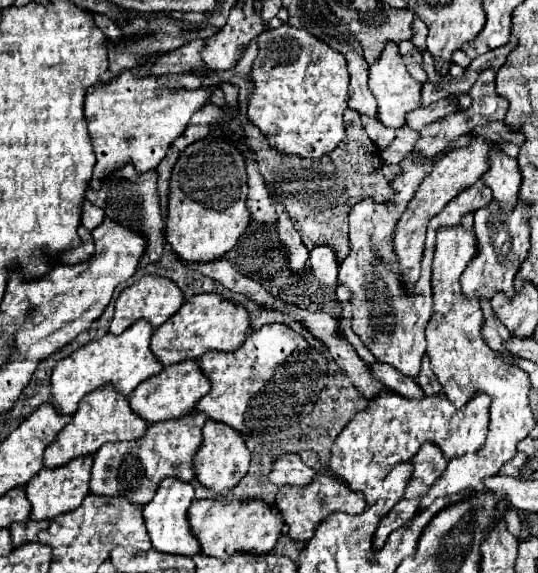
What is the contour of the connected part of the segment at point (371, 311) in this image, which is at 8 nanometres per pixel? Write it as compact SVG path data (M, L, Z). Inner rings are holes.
M408 154L400 162L404 174L398 176L392 182L392 188L396 192L394 202L374 204L368 198L364 202L358 202L352 208L352 212L350 212L350 246L352 246L352 252L348 254L348 258L342 262L342 266L338 270L340 284L348 286L350 292L352 292L352 310L354 310L352 328L354 328L354 332L360 336L364 346L380 362L394 366L400 374L404 374L412 380L416 380L418 372L420 372L422 356L424 356L424 350L426 350L424 330L426 330L426 324L428 324L430 314L432 314L432 254L434 254L436 230L442 228L442 226L452 226L452 224L456 226L466 212L488 206L490 200L492 200L490 188L480 180L474 186L466 188L462 194L458 194L456 198L452 198L446 204L446 208L434 220L430 220L422 256L422 276L416 282L416 294L408 296L404 286L400 286L402 282L400 282L400 274L398 274L398 264L396 264L394 252L392 252L392 238L394 238L392 234L394 234L394 226L396 226L402 210L406 208L408 200L412 198L414 190L422 182L422 178L430 172L430 166L434 164L434 160L436 158L430 158L428 162L420 162L416 158L416 154Z

